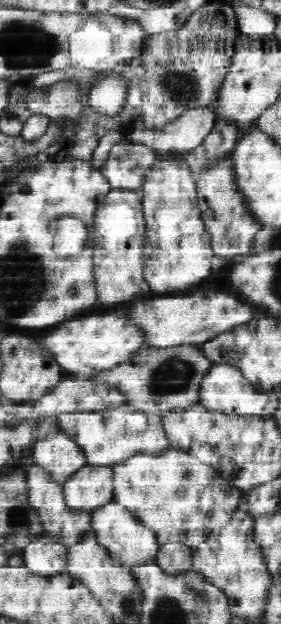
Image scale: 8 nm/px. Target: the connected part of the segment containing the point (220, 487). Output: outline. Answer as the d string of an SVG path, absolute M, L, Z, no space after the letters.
M169 445L159 451L136 451L112 465L114 498L155 530L160 545L181 542L197 546L207 534L227 522L231 510L236 508L245 493L235 488L235 481L227 478L219 467L203 462L206 461L199 460L190 447Z

